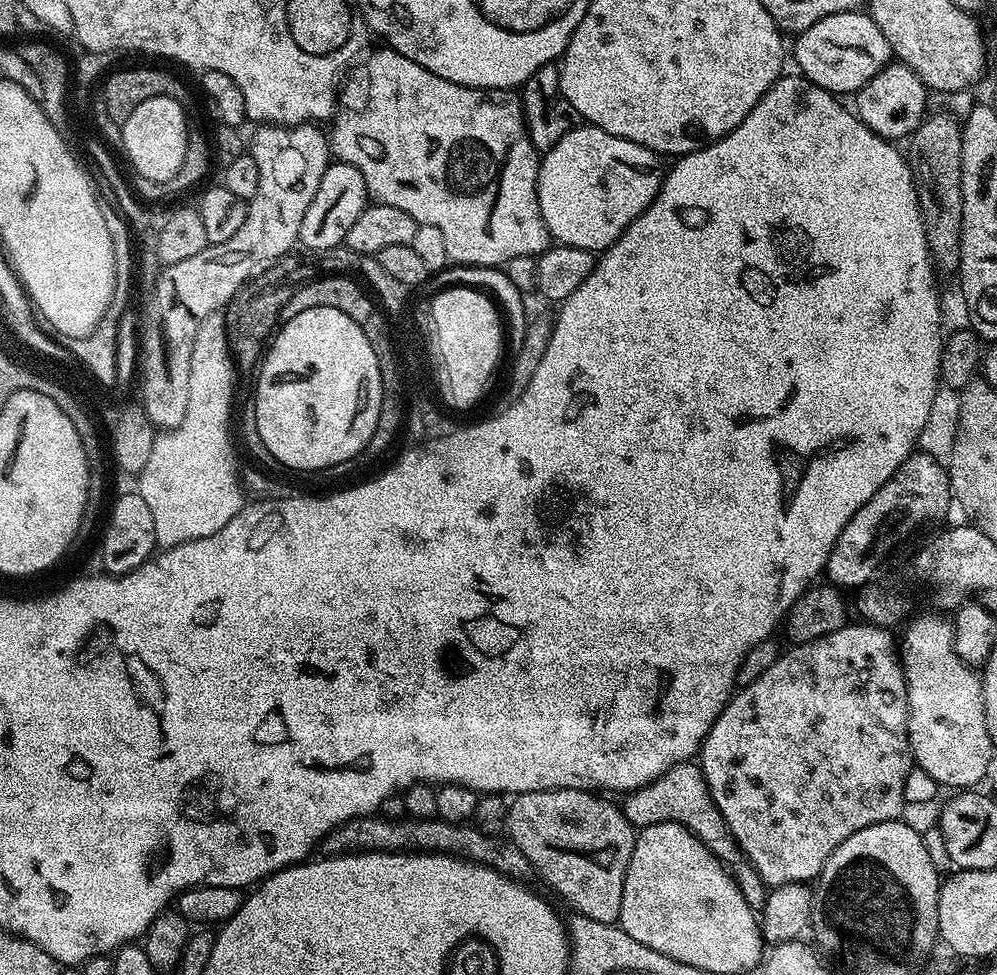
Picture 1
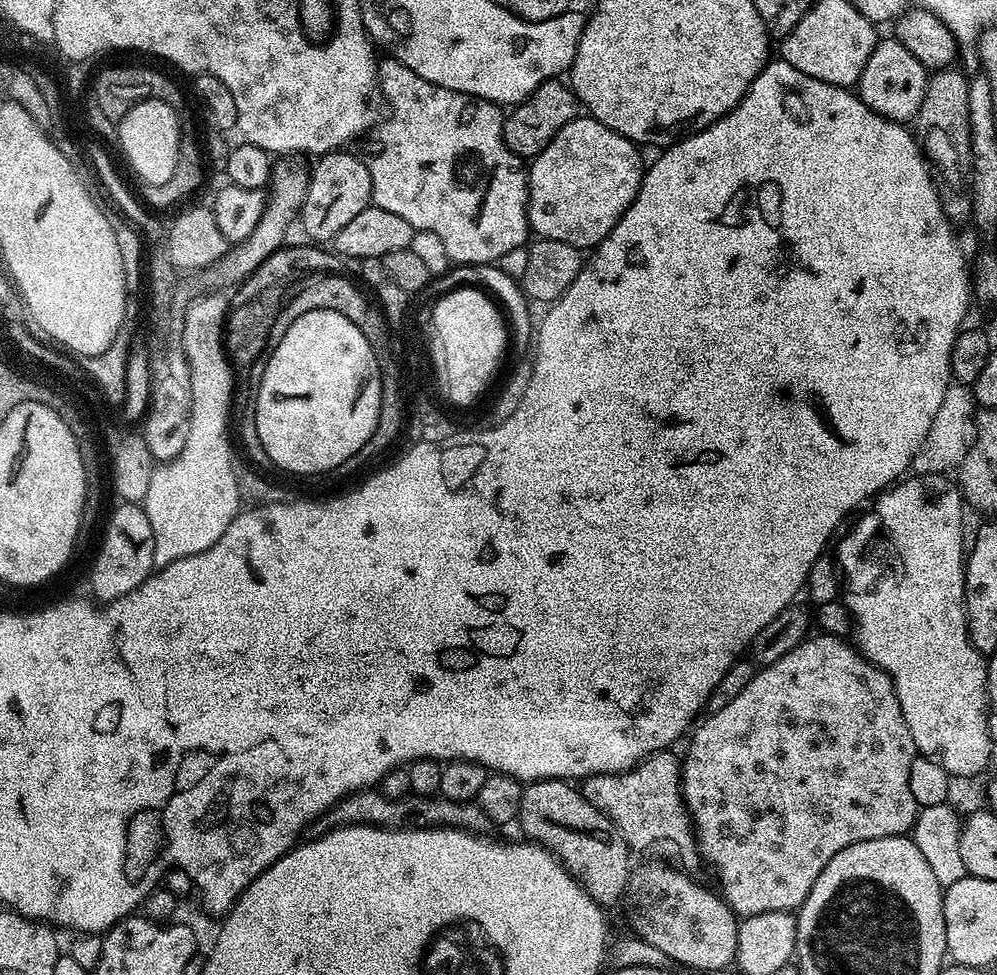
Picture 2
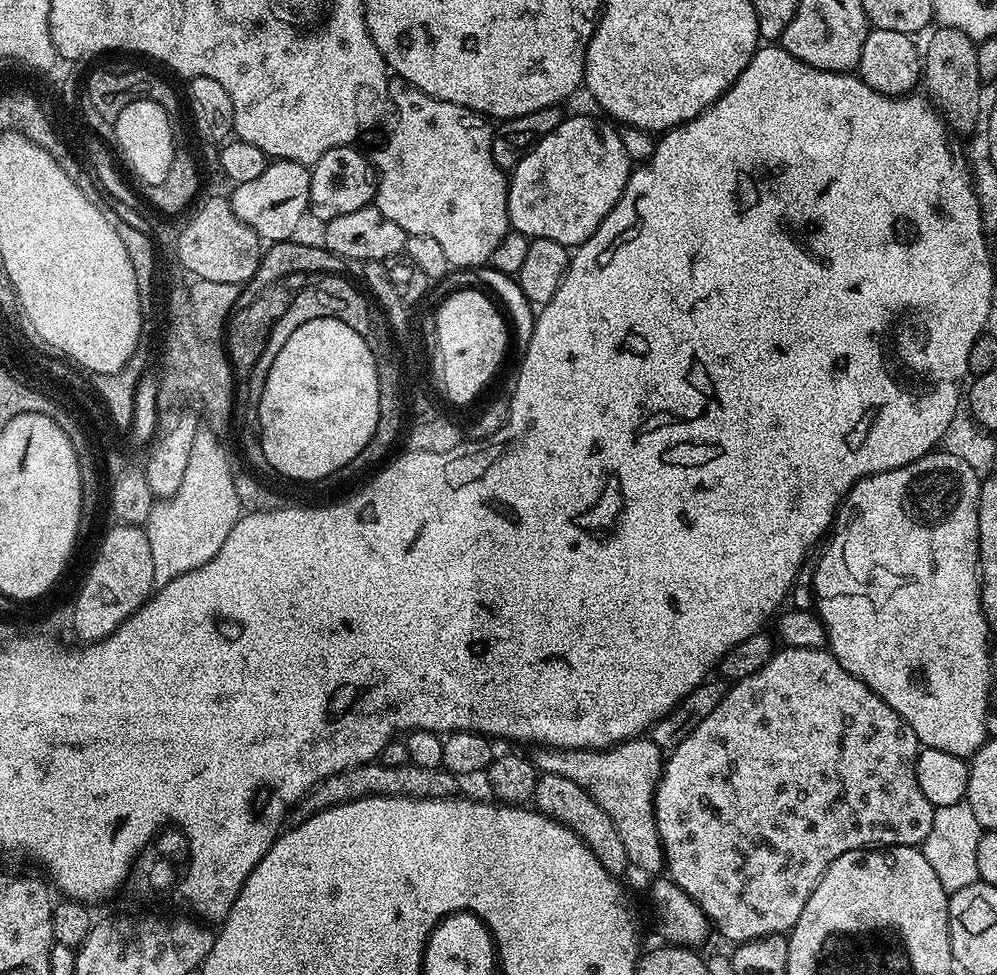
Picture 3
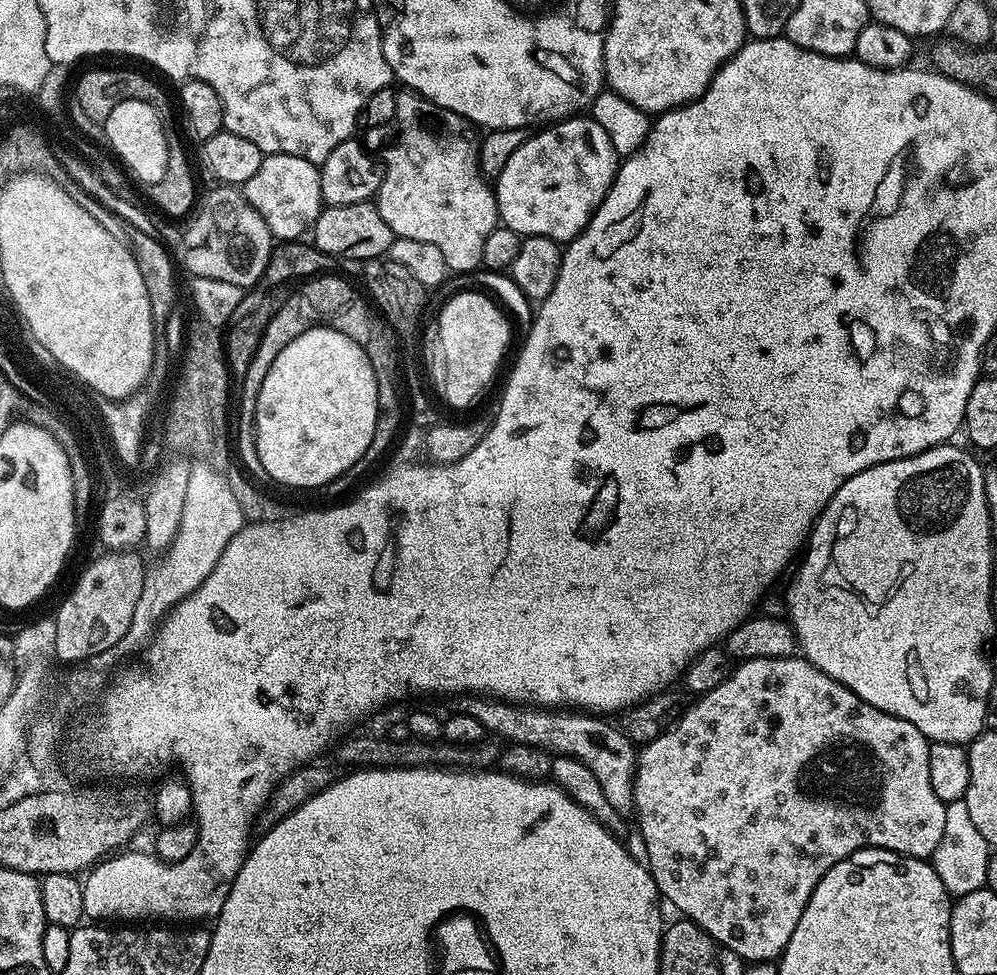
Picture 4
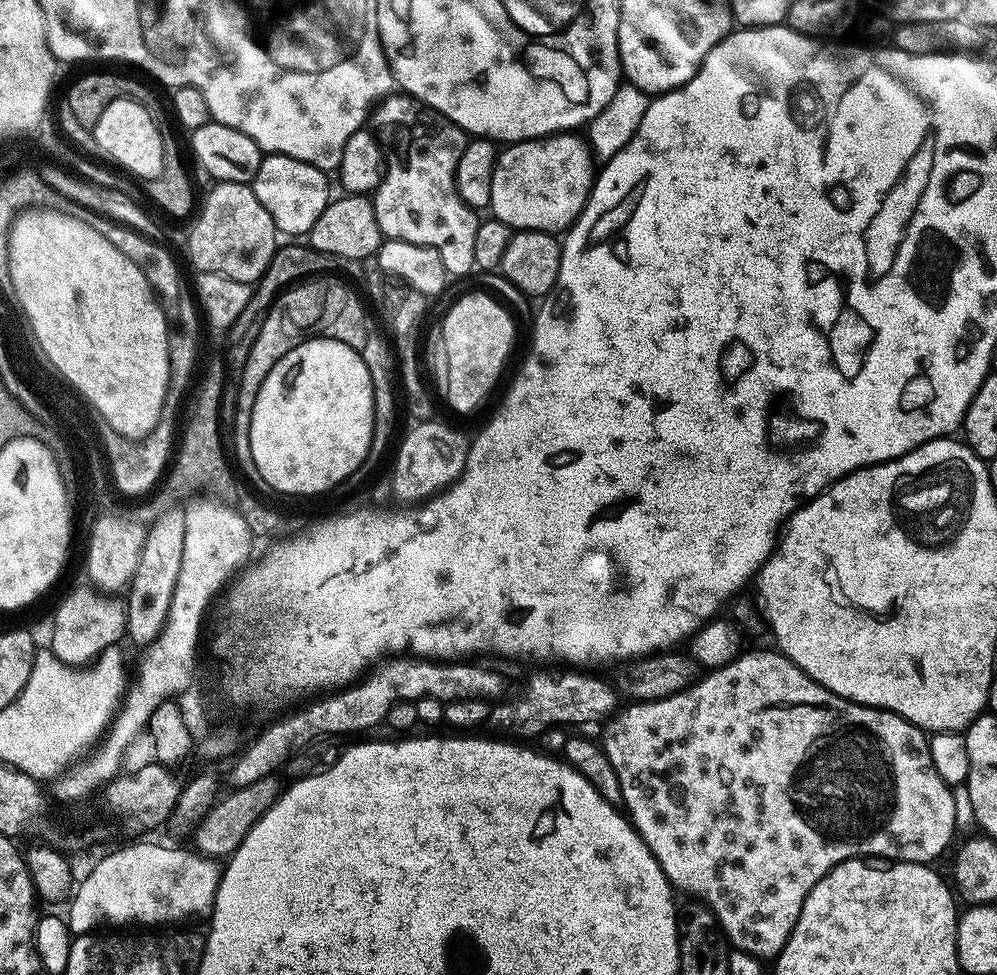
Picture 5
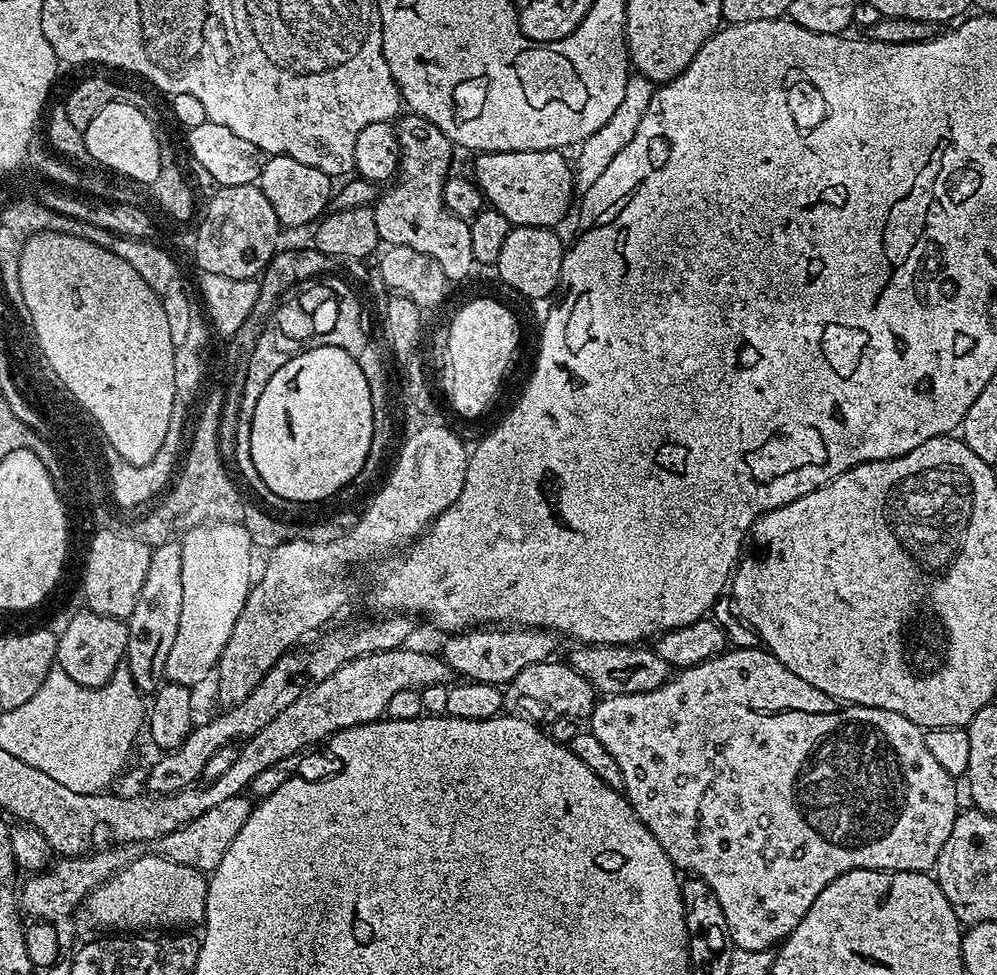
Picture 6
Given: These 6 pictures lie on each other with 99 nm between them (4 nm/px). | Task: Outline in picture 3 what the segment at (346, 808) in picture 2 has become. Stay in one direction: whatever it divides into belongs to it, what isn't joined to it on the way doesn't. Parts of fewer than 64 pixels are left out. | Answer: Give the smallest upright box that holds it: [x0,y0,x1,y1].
[287,770,461,827]

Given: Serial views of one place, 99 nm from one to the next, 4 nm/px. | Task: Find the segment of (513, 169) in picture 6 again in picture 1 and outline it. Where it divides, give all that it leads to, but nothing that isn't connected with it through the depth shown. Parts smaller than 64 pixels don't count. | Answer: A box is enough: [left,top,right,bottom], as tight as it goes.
[536,126,662,254]

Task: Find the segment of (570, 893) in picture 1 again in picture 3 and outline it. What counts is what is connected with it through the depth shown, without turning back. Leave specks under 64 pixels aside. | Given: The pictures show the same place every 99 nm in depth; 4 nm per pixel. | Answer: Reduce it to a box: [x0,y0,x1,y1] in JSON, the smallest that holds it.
[534,774,629,874]

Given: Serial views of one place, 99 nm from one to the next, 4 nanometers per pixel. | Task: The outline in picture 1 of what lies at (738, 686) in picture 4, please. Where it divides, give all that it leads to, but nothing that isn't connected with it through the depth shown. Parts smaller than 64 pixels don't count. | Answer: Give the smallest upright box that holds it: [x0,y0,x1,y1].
[698,622,914,889]

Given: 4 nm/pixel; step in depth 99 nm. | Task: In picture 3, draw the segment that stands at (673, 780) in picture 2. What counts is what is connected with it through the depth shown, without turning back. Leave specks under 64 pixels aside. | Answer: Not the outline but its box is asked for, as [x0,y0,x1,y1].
[530,738,666,872]

